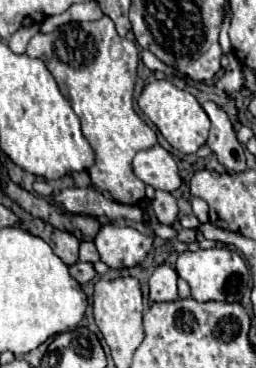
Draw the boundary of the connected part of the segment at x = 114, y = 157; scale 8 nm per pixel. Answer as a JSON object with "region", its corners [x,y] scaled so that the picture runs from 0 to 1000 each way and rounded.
{"region":[[[402,43],[395,54],[371,60],[246,65],[199,92],[145,92],[129,109],[117,109],[102,133],[102,147],[121,158],[141,158],[137,141],[160,141],[160,158],[176,163],[176,179],[191,185],[207,212],[223,217],[230,245],[270,261],[277,288],[316,326],[324,370],[348,380],[371,413],[371,446],[348,462],[363,500],[387,516],[418,516],[457,549],[543,554],[566,538],[566,500],[520,473],[512,435],[543,408],[613,391],[613,370],[520,299],[520,239],[535,217],[535,168],[543,168],[535,120],[496,103],[473,103],[449,87],[441,54],[426,43]]]}

